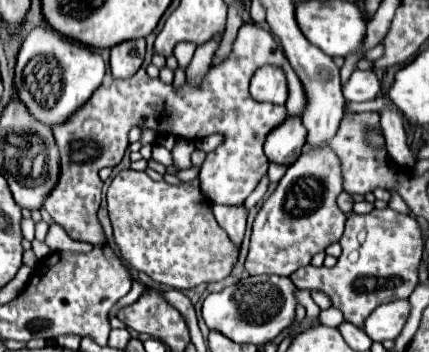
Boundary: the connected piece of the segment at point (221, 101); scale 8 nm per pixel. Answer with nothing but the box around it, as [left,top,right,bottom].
[42,24,306,244]

